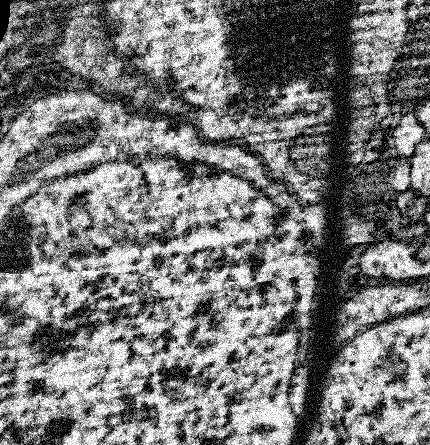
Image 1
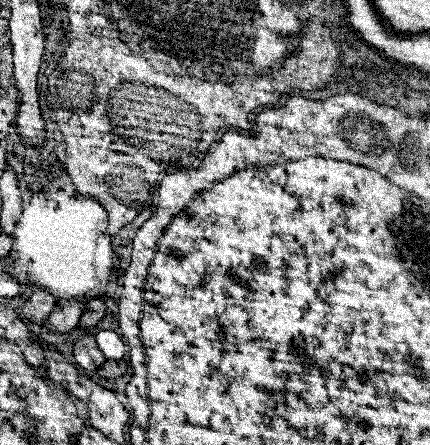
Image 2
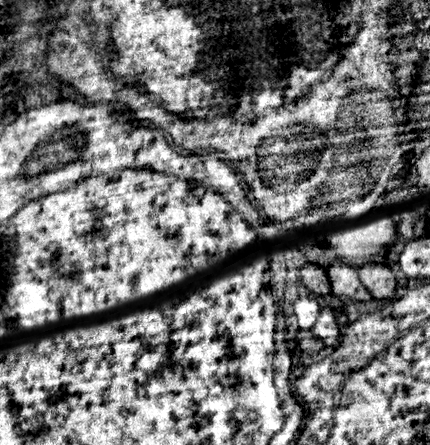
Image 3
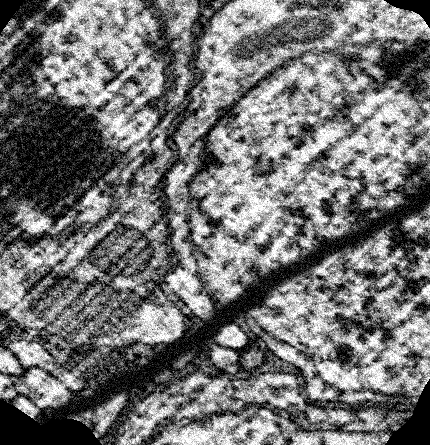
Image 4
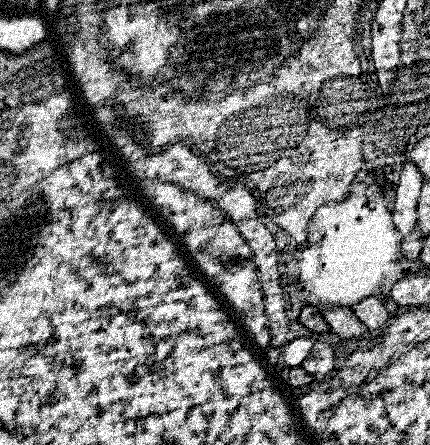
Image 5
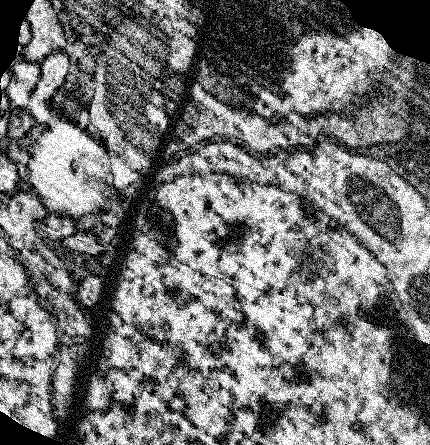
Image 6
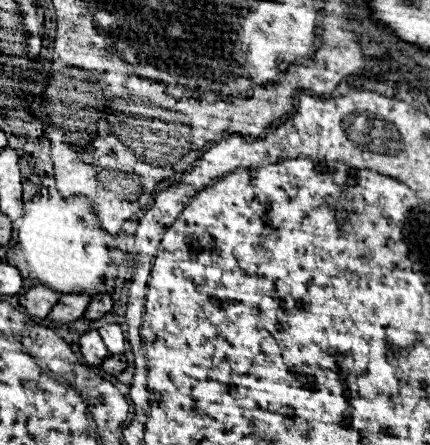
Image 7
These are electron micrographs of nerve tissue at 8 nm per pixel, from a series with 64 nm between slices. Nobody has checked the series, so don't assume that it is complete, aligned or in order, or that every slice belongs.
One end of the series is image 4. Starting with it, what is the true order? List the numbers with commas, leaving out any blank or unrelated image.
4, 1, 3, 6, 7, 5, 2

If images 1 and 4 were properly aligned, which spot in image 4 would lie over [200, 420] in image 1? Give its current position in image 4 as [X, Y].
[373, 306]

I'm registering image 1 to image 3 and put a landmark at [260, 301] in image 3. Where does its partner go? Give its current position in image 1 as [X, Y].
[283, 331]

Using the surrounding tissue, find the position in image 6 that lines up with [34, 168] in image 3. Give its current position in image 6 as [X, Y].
[392, 234]

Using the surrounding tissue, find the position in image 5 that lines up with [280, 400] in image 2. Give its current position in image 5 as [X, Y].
[161, 394]

